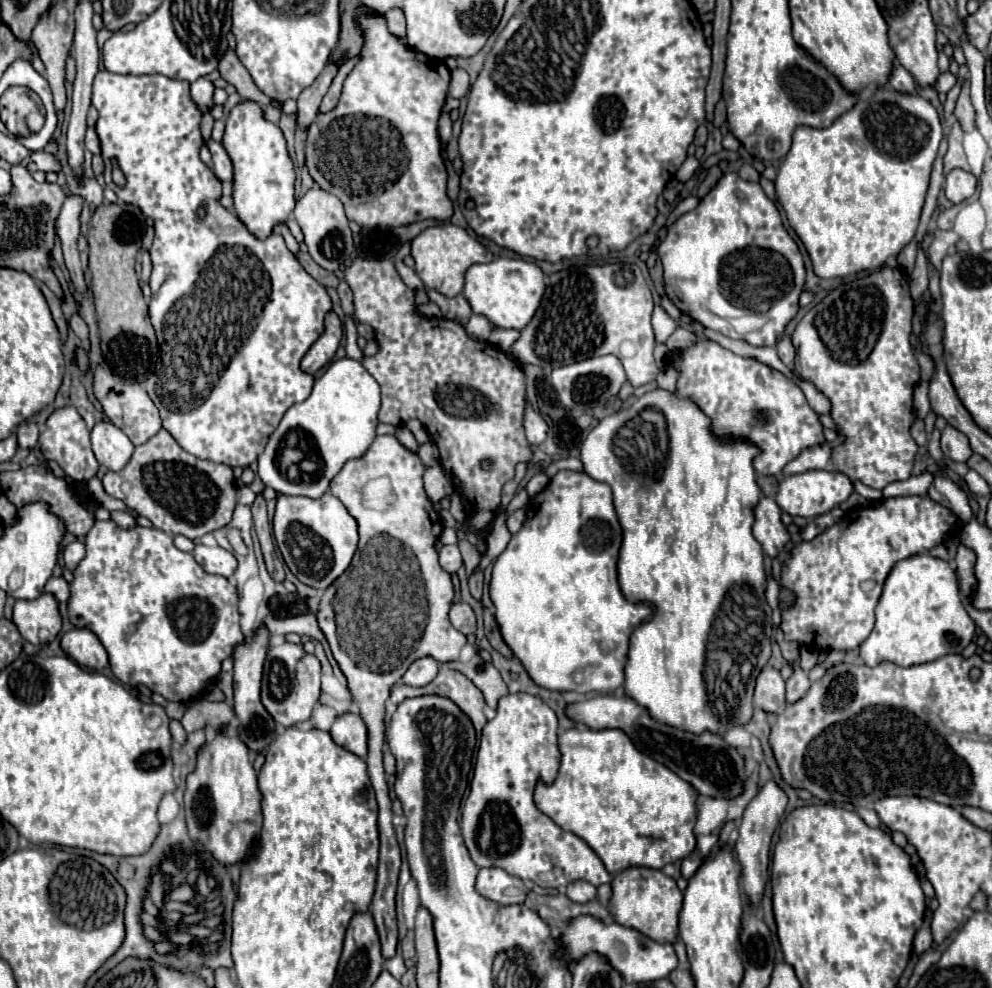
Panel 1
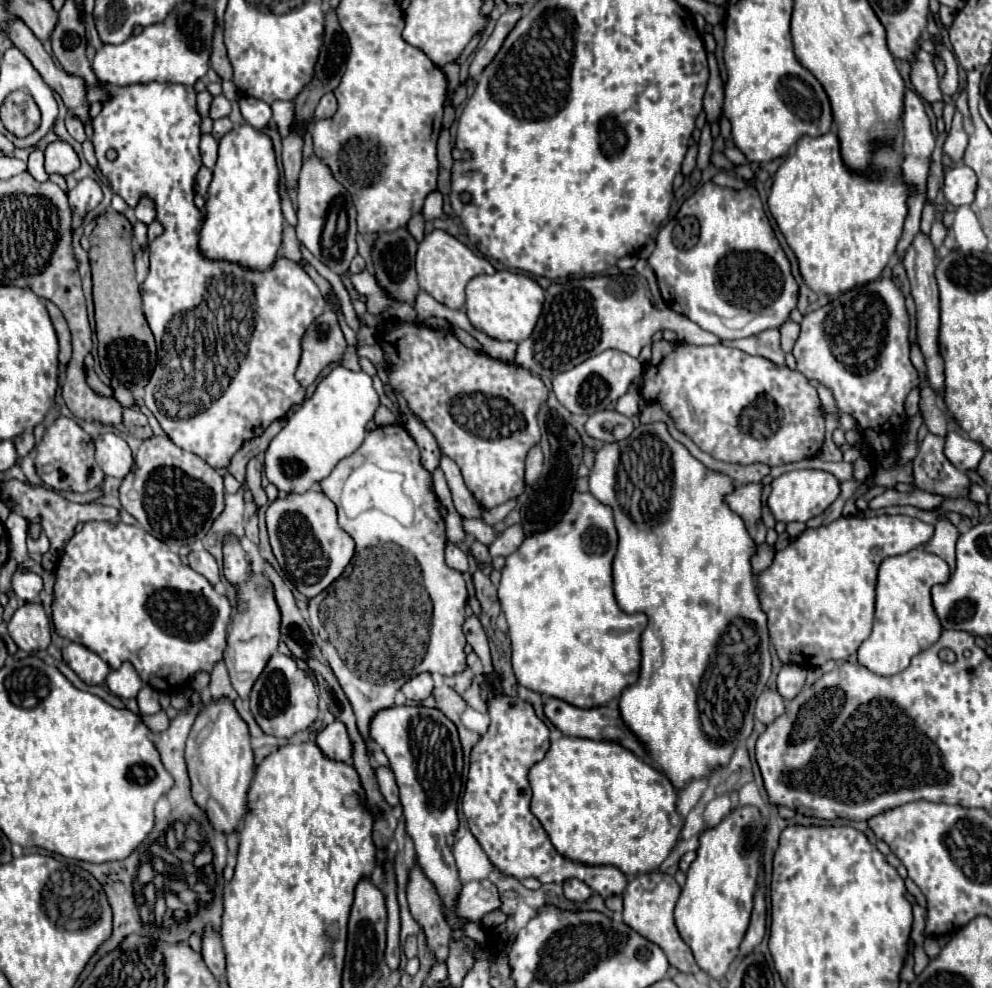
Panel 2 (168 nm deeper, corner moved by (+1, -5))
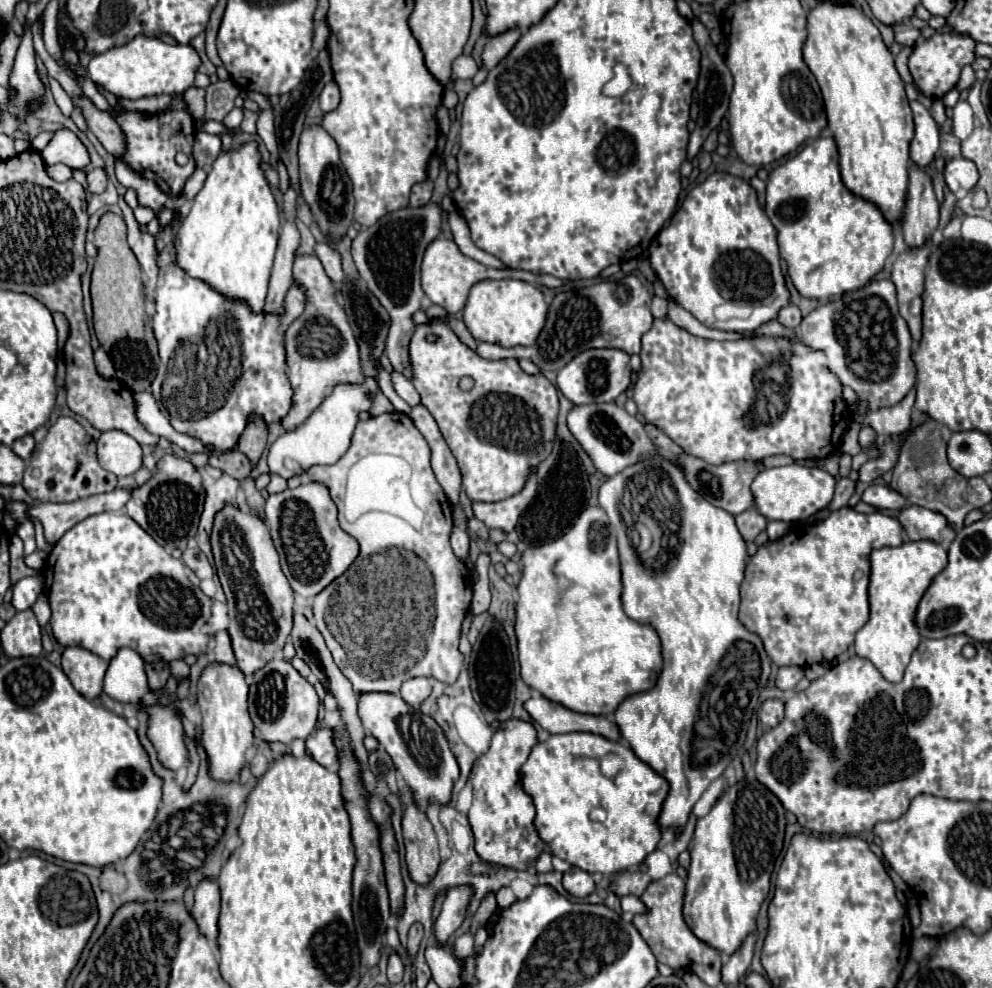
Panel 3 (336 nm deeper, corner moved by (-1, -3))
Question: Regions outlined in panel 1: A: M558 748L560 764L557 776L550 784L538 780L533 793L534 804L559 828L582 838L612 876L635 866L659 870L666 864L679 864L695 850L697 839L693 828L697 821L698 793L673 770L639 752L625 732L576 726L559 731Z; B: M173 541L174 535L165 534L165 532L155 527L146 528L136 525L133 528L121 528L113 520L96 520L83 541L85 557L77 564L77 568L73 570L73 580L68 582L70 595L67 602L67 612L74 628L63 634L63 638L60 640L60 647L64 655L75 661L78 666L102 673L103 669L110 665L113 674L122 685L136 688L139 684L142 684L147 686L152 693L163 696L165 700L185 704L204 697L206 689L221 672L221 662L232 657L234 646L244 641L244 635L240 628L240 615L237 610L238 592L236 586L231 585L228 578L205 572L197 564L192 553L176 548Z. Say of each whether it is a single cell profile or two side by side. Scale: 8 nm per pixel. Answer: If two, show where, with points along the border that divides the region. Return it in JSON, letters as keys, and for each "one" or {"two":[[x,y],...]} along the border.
{"A":"one","B":{"two":[[74,628],[86,627],[100,641],[106,651],[108,664]]}}

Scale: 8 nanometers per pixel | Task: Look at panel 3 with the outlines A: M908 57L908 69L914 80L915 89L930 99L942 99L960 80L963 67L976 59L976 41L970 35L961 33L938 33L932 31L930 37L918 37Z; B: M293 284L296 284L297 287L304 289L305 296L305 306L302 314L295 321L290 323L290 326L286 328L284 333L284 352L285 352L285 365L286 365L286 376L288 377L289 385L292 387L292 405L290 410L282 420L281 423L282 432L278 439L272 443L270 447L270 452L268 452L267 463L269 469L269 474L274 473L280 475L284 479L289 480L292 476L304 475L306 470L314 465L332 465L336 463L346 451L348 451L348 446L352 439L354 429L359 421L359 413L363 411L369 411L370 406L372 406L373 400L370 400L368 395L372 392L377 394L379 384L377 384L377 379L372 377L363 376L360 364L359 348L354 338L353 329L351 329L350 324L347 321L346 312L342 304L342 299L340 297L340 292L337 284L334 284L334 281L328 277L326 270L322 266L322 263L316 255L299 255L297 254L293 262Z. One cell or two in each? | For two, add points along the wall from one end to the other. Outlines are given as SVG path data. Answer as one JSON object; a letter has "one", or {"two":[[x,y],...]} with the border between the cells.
{"A":"one","B":{"two":[[365,377],[361,383],[341,382],[301,423],[291,430],[282,431]]}}

